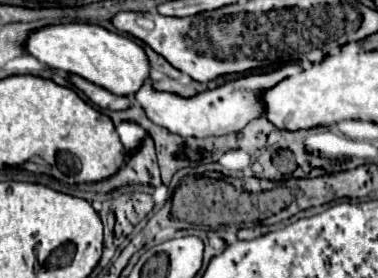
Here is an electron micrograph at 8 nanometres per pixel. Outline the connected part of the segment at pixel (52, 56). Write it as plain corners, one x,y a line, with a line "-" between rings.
59,24
29,34
27,52
47,66
77,74
117,96
133,96
149,80
149,58
131,38
109,32
95,24

